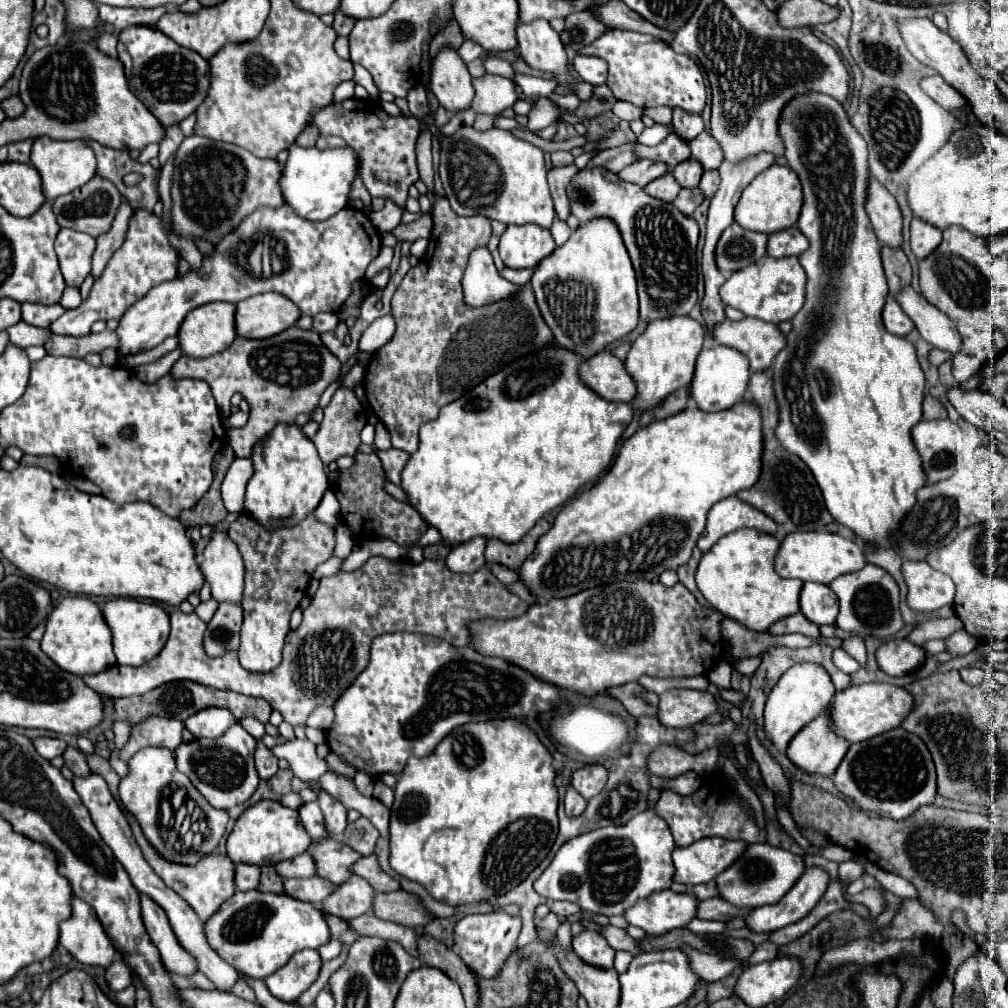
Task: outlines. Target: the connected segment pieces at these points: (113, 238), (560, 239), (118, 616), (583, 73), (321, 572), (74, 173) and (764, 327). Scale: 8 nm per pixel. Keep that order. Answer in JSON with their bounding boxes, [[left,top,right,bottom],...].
[[91,201,133,279],[551,217,571,245],[103,599,169,667],[573,55,607,85],[313,557,345,579],[31,137,95,201],[715,317,787,373]]

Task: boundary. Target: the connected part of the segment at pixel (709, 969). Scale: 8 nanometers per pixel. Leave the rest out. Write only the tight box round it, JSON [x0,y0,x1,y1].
[681,945,739,983]

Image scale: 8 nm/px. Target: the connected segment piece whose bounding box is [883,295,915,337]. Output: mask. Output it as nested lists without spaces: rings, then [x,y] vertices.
[[[891,295],[887,297],[887,303],[883,307],[883,323],[885,323],[885,327],[887,327],[889,333],[901,335],[901,337],[907,335],[907,333],[911,333],[915,329],[913,321],[903,313],[901,305],[897,301],[893,301]]]

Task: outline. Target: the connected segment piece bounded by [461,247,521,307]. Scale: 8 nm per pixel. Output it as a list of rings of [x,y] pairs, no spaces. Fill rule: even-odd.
[[[487,247],[475,249],[463,275],[463,295],[469,307],[483,307],[509,299],[521,291],[519,285],[503,279]]]

